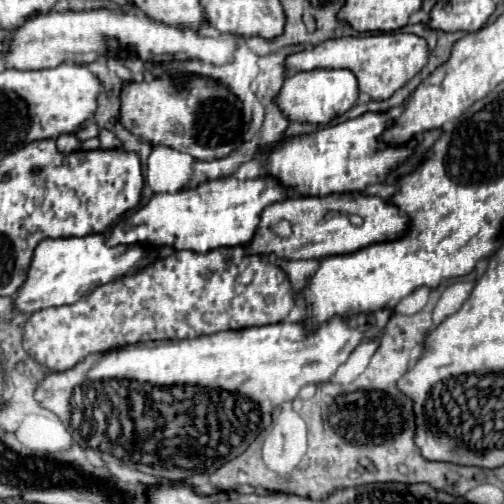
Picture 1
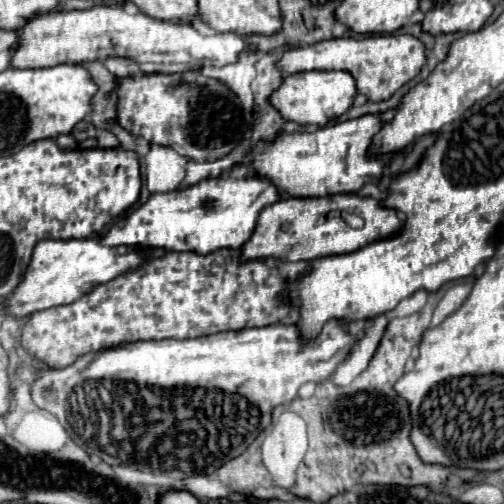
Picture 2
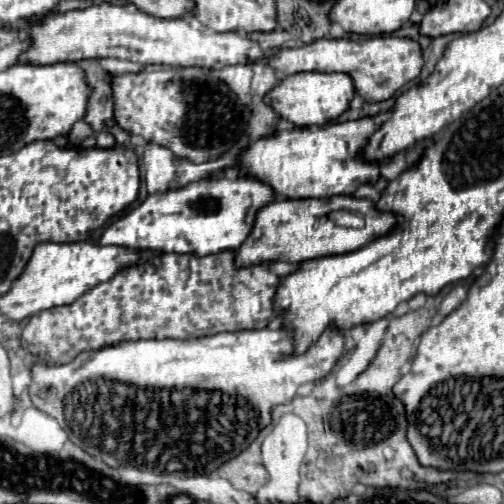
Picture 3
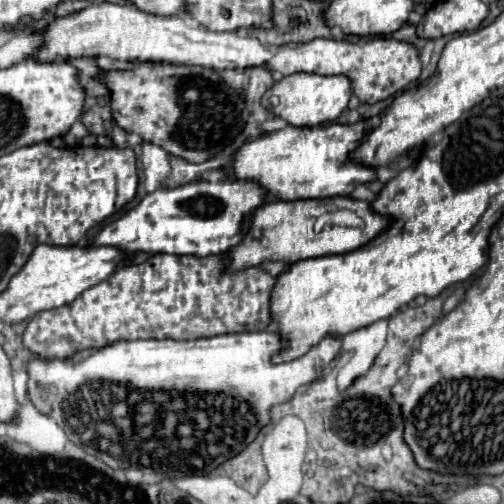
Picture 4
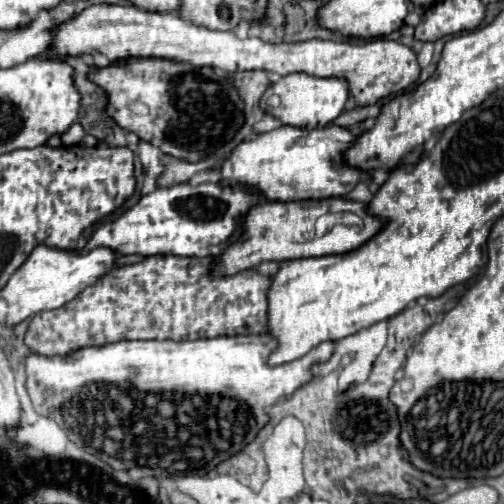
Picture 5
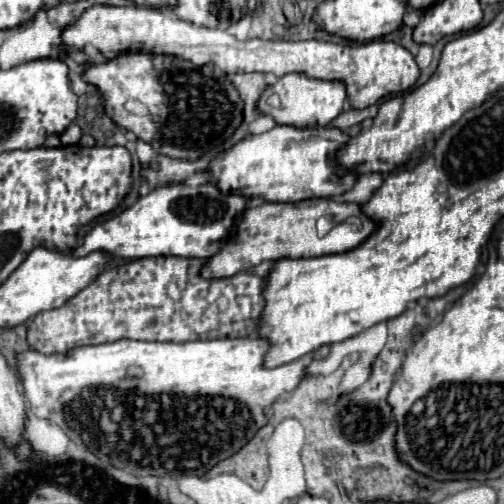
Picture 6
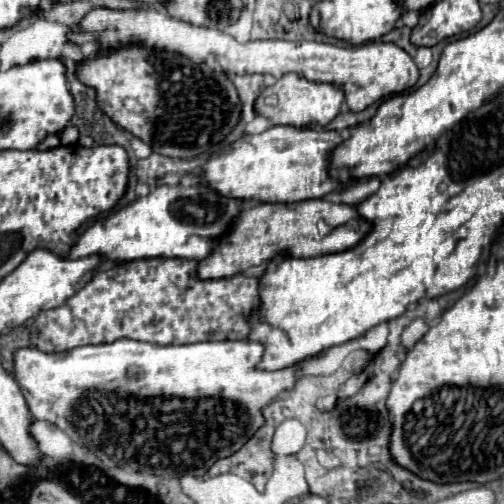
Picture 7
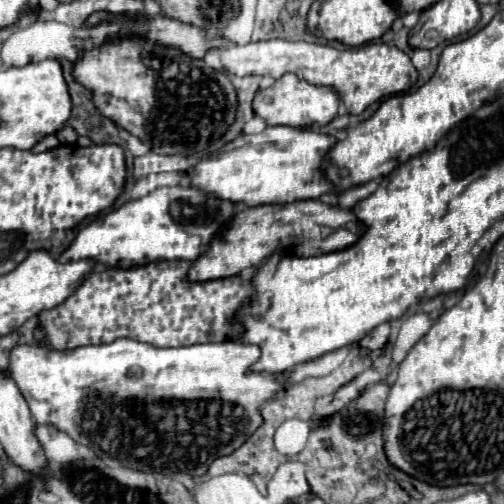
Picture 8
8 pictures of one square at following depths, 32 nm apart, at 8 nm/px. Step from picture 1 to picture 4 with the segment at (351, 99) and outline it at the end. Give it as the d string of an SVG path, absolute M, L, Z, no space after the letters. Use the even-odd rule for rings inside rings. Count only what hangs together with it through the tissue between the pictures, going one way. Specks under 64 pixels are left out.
M290 74L284 76L280 82L276 82L270 88L270 96L278 96L278 106L270 106L270 112L290 126L300 128L312 128L312 126L324 126L334 122L344 108L348 106L348 100L352 96L350 80L346 76L318 76L318 74Z

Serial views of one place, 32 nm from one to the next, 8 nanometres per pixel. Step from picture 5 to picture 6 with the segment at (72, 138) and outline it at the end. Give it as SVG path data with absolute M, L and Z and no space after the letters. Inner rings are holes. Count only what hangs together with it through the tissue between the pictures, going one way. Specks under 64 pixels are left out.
M70 124L70 126L60 134L60 140L62 140L64 146L70 146L70 144L76 144L76 142L80 140L80 136L82 136L80 128L78 128L76 124Z

